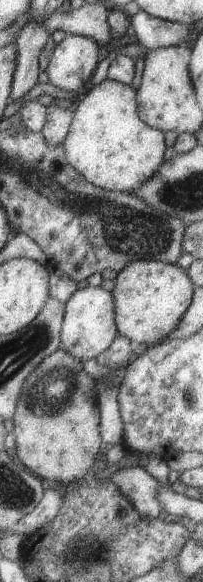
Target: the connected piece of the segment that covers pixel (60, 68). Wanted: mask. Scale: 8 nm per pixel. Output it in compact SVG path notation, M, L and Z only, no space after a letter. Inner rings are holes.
M65 34L51 52L46 69L48 81L63 91L85 86L97 67L99 47L90 37Z

